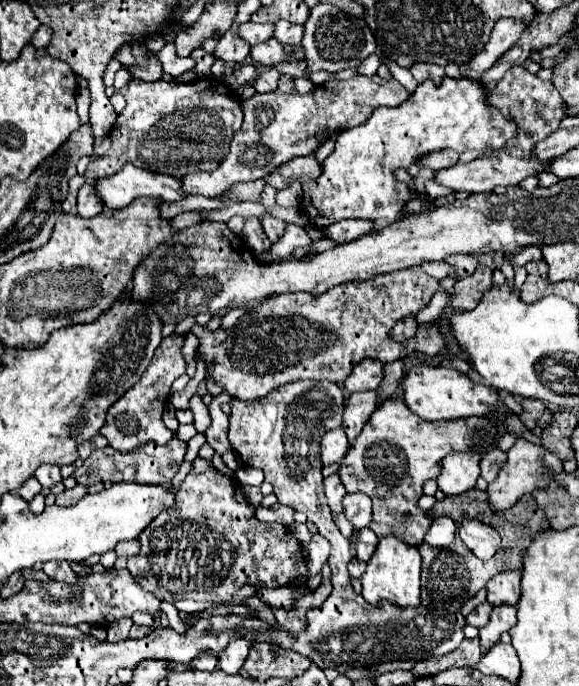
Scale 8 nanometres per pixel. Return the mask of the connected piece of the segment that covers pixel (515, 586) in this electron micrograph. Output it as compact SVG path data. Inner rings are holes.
M521 569L503 571L487 583L487 601L491 605L517 605L521 597Z

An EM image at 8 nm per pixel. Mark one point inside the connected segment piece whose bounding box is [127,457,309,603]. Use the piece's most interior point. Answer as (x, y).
(208, 546)

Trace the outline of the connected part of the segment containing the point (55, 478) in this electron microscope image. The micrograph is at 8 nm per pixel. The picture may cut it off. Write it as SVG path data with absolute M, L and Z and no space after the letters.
M39 465L35 471L35 477L43 487L53 487L55 483L61 481L57 465Z

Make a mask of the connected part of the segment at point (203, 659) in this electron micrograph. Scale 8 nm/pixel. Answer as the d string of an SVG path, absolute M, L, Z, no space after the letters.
M201 655L201 657L197 657L197 659L193 659L193 661L189 661L189 667L191 669L217 669L219 667L219 661L217 661L217 657L211 657L211 655Z

